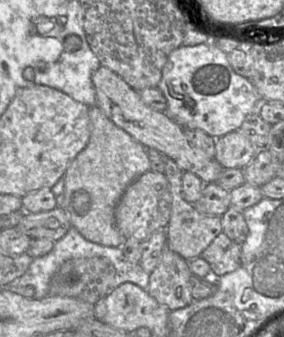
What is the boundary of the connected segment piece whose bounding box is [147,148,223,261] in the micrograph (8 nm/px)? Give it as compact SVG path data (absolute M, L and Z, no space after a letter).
M148 148L147 154L149 157L162 157L165 164L164 174L170 184L170 192L172 196L172 208L170 221L166 227L167 247L179 254L187 261L191 261L200 257L202 252L211 244L218 234L223 232L222 218L215 215L203 215L193 204L188 203L182 196L182 175L183 171L177 164L166 155L159 153L154 148Z

